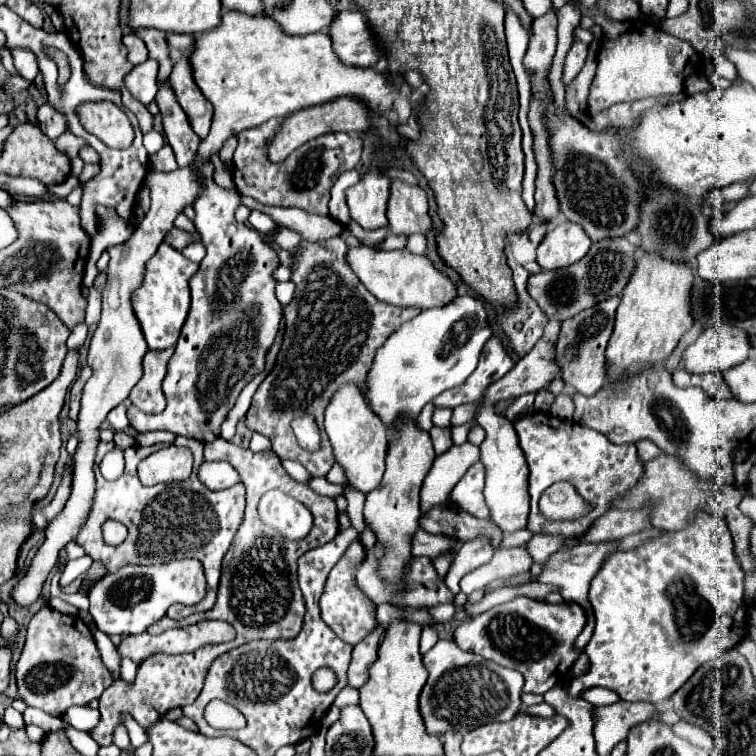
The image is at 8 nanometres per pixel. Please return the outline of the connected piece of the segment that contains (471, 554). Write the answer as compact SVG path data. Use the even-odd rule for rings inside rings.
M478 536L472 542L464 542L452 562L452 568L446 574L450 590L454 594L458 594L460 592L458 582L462 580L466 570L474 570L474 568L486 564L492 556L494 556L494 548L492 548L492 542L488 536Z

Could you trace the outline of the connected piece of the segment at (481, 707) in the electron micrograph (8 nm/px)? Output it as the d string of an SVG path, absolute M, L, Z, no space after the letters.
M438 640L422 660L430 676L420 694L420 712L424 714L430 734L442 734L448 730L466 734L468 730L488 722L512 720L520 710L524 678L518 670L502 668L500 664L484 660L482 656L464 652L456 642L450 640Z

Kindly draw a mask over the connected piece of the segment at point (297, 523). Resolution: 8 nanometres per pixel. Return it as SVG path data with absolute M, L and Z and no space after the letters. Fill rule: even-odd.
M268 490L258 504L260 520L282 538L300 540L312 528L312 512L280 490Z

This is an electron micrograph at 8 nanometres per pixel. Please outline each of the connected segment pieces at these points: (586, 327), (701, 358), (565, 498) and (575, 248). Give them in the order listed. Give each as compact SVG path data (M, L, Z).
M620 296L608 298L588 310L582 310L574 318L562 322L562 330L556 342L556 364L560 366L560 378L584 396L594 396L606 382L606 344L614 330L614 314L620 304Z
M730 324L704 330L696 342L684 350L684 368L692 374L724 372L748 358L750 336Z
M566 482L552 484L542 492L542 498L540 498L540 512L544 518L552 522L578 520L586 516L590 510L592 506L580 498L580 494L572 484L566 484Z
M564 220L546 232L538 246L536 262L542 266L542 270L566 268L584 258L590 244L590 238L580 226Z

